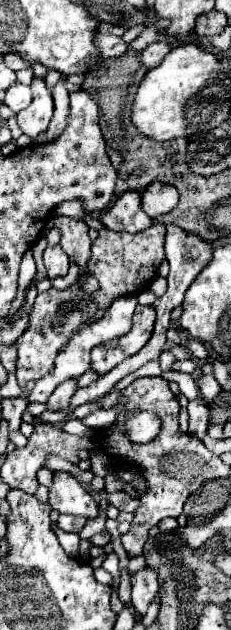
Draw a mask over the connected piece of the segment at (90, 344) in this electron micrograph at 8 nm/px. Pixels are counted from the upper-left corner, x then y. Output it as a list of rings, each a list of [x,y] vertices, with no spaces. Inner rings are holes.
[[[125,295],[121,299],[115,299],[115,303],[109,307],[109,311],[105,311],[95,323],[89,323],[85,327],[81,327],[71,339],[69,343],[65,345],[65,349],[57,355],[57,363],[55,363],[55,369],[51,373],[47,373],[45,377],[41,377],[33,391],[25,397],[29,403],[45,403],[47,397],[55,391],[57,385],[61,385],[63,381],[69,381],[69,379],[77,379],[79,375],[83,375],[87,369],[89,369],[89,351],[95,347],[95,345],[101,345],[101,343],[107,343],[109,339],[115,339],[115,337],[121,337],[129,331],[131,327],[131,317],[133,317],[133,311],[137,307],[137,299],[133,295]]]

